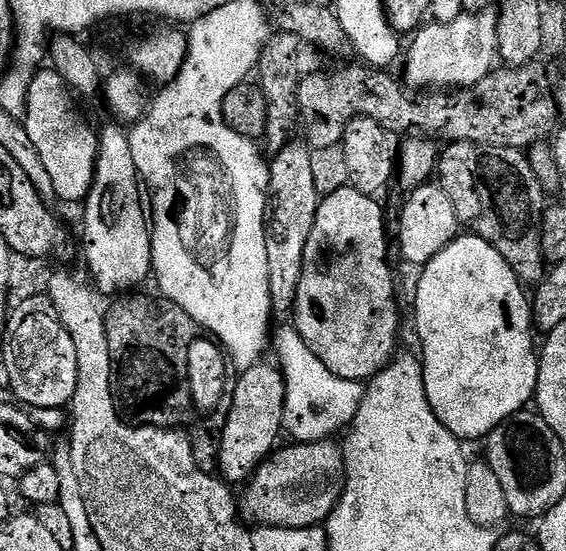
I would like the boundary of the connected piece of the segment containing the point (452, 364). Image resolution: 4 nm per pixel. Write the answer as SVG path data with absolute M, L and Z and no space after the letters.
M474 232L464 233L452 240L449 248L445 248L437 256L433 256L433 260L422 267L420 274L423 275L420 276L419 287L415 290L413 321L417 331L417 342L423 345L421 361L431 407L441 422L445 424L445 428L449 428L449 432L453 432L456 438L460 440L486 439L487 435L494 432L496 428L510 422L514 414L520 413L535 397L535 389L539 383L540 355L537 353L537 342L535 346L536 331L533 329L533 306L529 301L529 294L523 291L524 283L514 268L503 258L503 254L493 244L486 242L484 238Z

